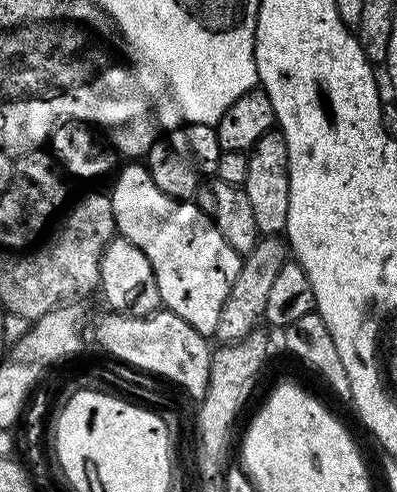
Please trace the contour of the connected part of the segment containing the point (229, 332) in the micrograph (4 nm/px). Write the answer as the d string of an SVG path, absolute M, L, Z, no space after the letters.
M269 235L258 240L257 246L250 253L244 254L241 270L231 287L231 295L227 297L227 303L223 305L223 315L219 315L219 327L215 334L216 340L221 340L218 342L242 341L248 333L254 332L260 326L257 324L262 324L270 288L286 262L287 245L277 235Z

